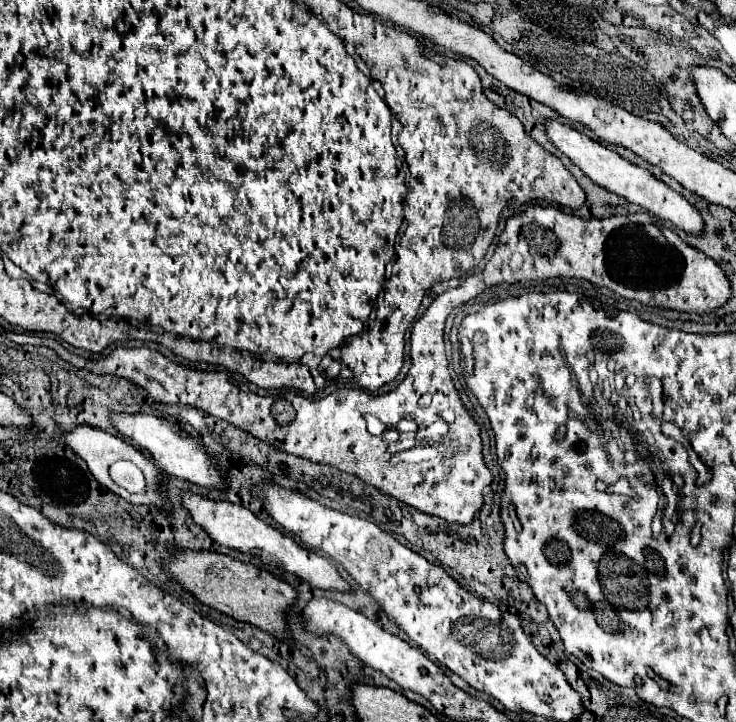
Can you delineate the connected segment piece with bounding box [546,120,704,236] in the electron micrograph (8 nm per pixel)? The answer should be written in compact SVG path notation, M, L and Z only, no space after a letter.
M548 120L546 122L546 132L548 132L548 138L554 142L554 146L560 152L564 152L598 186L602 186L602 188L626 198L632 204L642 206L644 210L652 212L654 216L658 216L662 220L672 222L676 228L680 228L680 230L684 230L688 234L700 236L704 232L704 220L702 220L700 212L686 198L682 198L678 192L674 192L670 186L666 186L664 182L656 180L646 168L630 164L628 160L620 158L616 152L612 152L604 144L598 144L598 142L590 140L586 134L576 132L570 126L564 126L560 122Z

